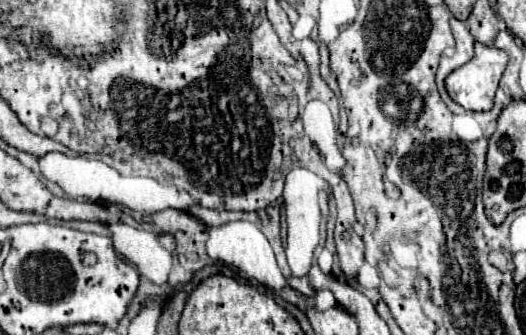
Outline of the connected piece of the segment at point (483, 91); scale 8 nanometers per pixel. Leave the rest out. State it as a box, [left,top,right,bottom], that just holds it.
[444,42,508,112]

